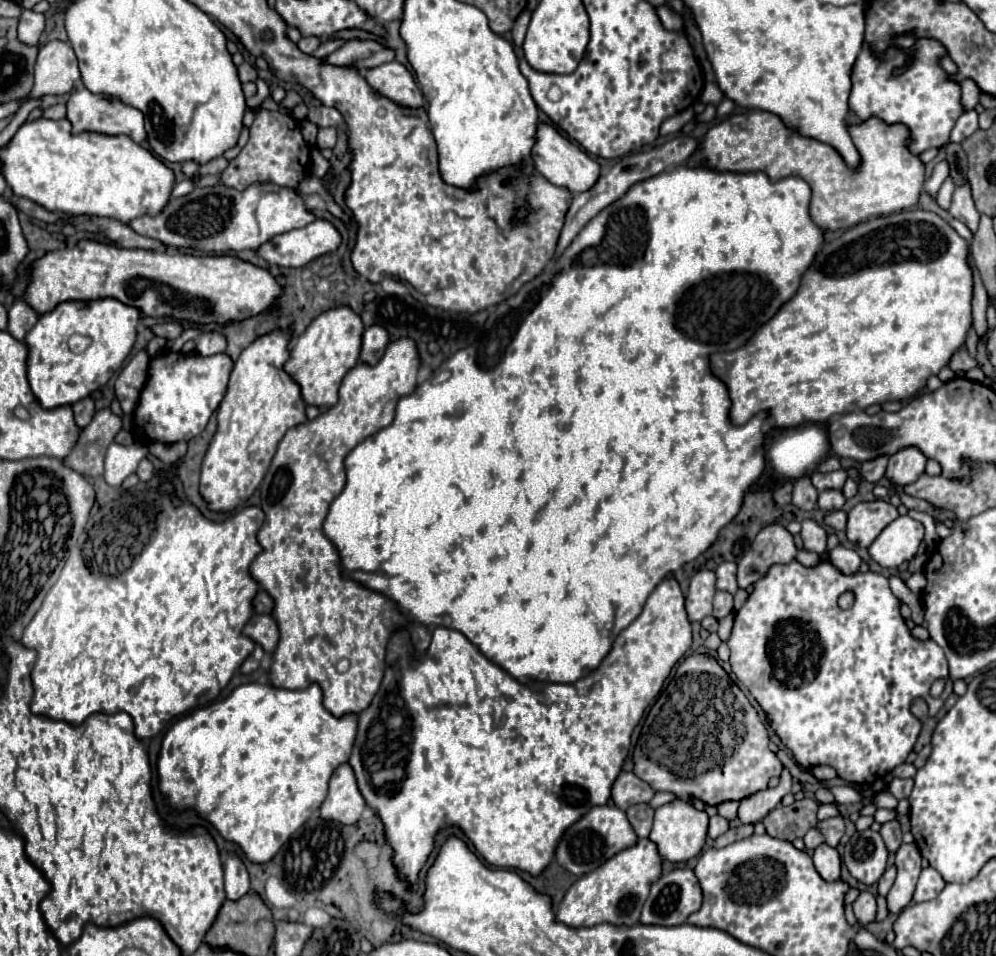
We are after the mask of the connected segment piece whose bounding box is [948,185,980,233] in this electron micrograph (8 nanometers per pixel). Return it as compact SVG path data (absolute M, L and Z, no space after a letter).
M970 185L956 187L954 197L952 197L952 207L948 209L948 213L952 217L956 217L958 221L962 221L972 233L978 229L980 213L974 207L974 201L972 201L972 195L970 195Z

